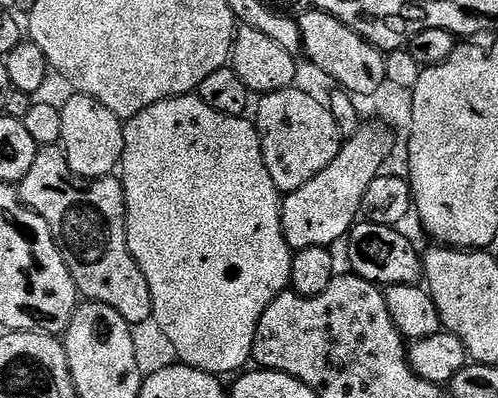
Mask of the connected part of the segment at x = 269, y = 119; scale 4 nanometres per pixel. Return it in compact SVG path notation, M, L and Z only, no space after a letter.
M298 87L264 94L256 102L255 124L261 135L261 150L267 171L275 179L275 187L283 195L299 191L303 183L311 183L319 171L331 167L335 155L339 155L343 138L324 100L316 101Z

